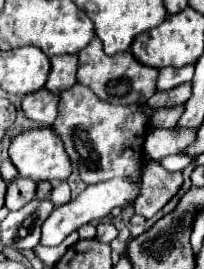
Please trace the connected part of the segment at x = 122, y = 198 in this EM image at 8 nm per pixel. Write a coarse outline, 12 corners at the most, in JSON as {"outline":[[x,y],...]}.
{"outline":[[113,179],[53,209],[41,245],[59,245],[93,219],[139,195],[139,183]]}

